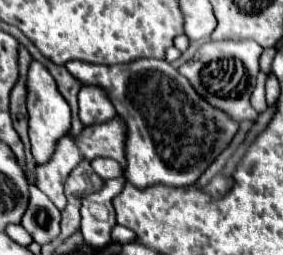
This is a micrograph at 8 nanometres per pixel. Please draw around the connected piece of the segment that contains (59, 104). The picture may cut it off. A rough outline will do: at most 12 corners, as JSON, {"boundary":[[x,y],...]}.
{"boundary":[[38,61],[28,73],[32,155],[52,159],[72,115]]}

